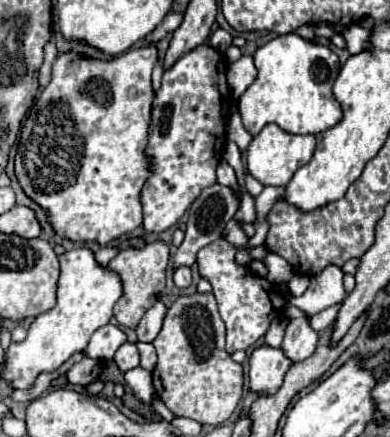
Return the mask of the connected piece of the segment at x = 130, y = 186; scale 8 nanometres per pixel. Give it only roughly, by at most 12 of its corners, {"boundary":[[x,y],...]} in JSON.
{"boundary":[[154,44],[64,52],[16,178],[74,242],[142,224]]}

